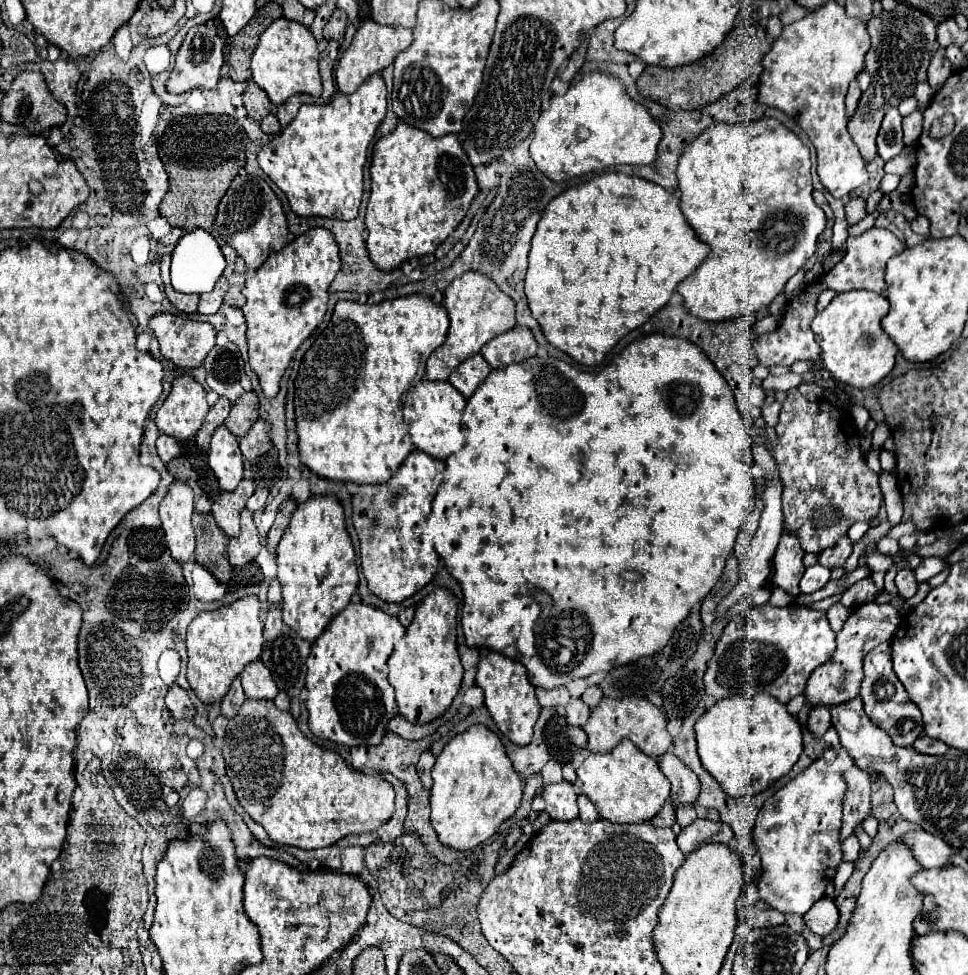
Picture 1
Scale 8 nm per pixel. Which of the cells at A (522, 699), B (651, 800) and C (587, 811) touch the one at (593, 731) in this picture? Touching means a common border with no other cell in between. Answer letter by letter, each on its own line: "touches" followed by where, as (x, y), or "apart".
A: apart
B: touches (632, 744)
C: apart

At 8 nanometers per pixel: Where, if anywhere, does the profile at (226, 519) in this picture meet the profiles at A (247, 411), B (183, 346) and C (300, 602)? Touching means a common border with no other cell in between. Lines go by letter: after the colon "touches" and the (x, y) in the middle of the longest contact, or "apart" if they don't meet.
A: apart
B: apart
C: apart

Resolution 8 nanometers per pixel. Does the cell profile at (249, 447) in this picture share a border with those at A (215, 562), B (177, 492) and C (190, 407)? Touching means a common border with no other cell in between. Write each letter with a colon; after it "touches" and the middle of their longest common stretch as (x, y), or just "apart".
A: apart
B: apart
C: apart

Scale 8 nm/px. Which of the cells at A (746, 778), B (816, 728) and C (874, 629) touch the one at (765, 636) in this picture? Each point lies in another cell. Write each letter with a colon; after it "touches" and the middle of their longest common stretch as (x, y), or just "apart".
A: touches (754, 694)
B: apart
C: touches (821, 664)

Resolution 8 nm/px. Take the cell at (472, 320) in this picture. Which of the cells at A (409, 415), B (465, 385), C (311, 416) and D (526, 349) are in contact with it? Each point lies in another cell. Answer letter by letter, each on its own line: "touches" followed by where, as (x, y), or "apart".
A: touches (436, 380)
B: touches (460, 364)
C: touches (444, 339)
D: touches (496, 336)

